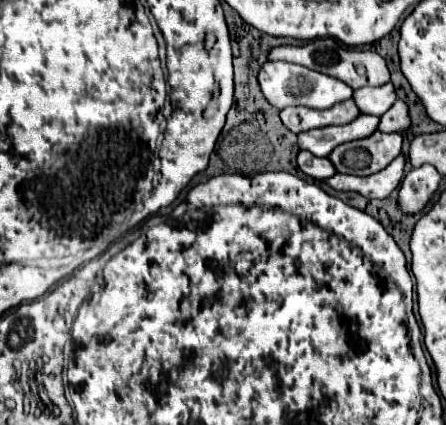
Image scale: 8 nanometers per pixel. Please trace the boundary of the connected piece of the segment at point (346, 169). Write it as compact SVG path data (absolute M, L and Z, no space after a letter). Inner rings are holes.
M377 130L367 138L339 144L329 154L329 160L341 174L367 176L387 168L401 154L401 144L403 136L399 132Z

